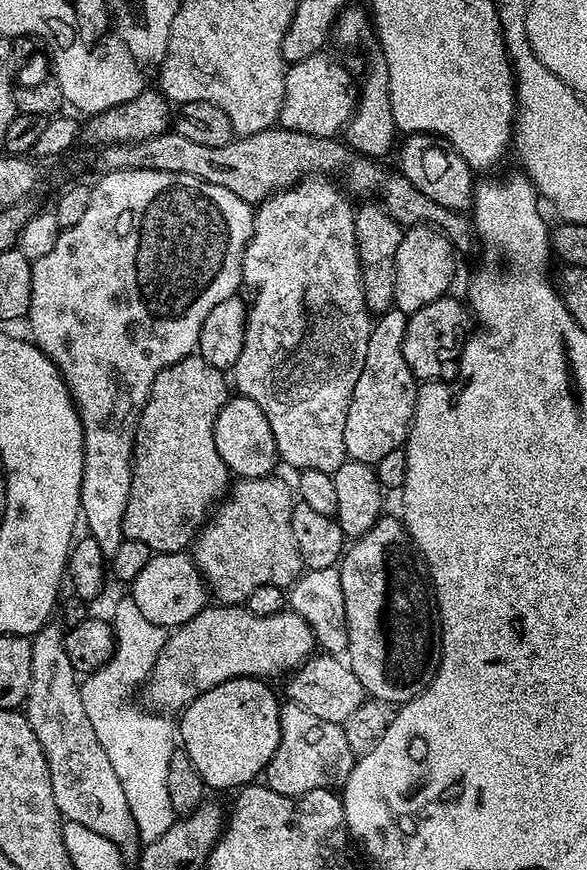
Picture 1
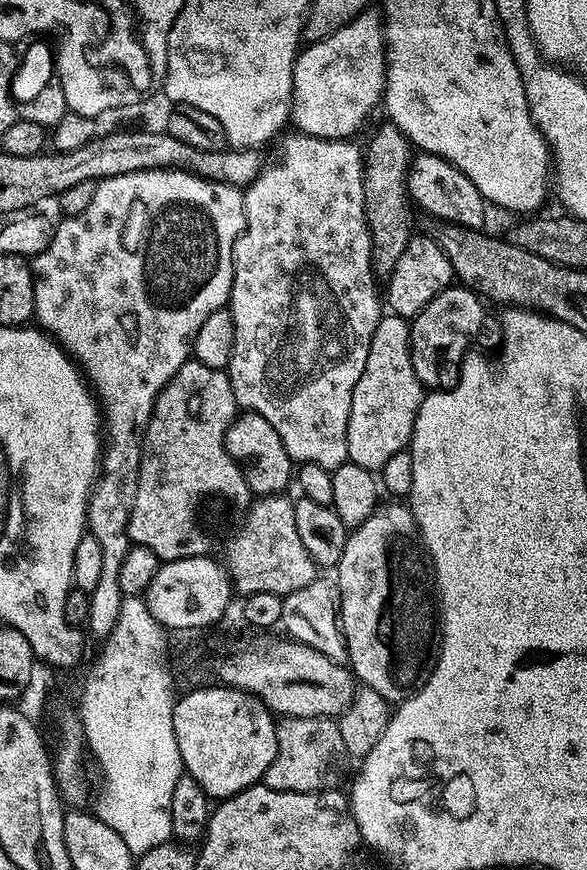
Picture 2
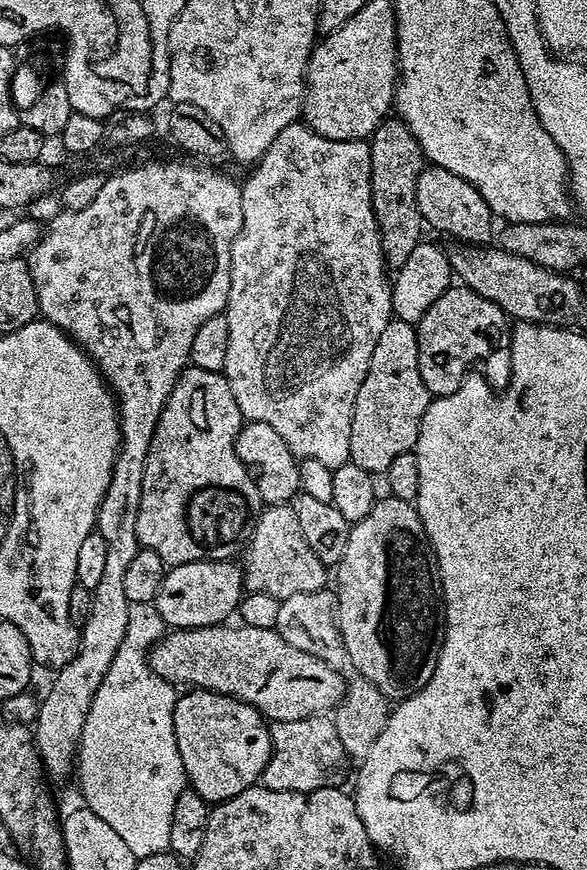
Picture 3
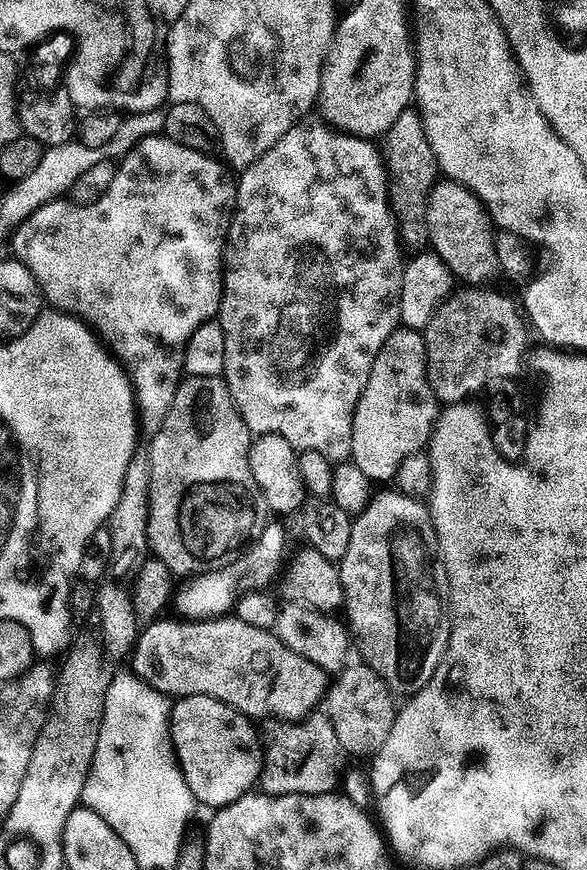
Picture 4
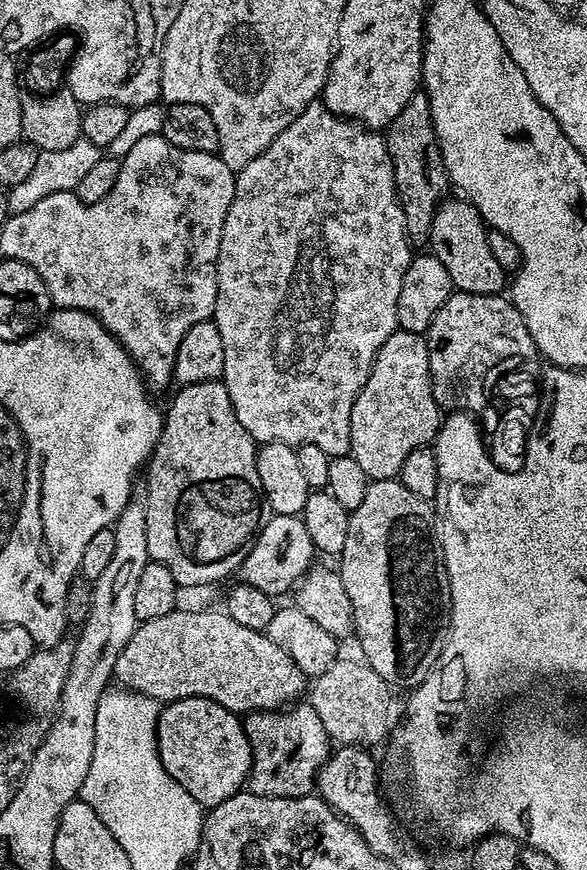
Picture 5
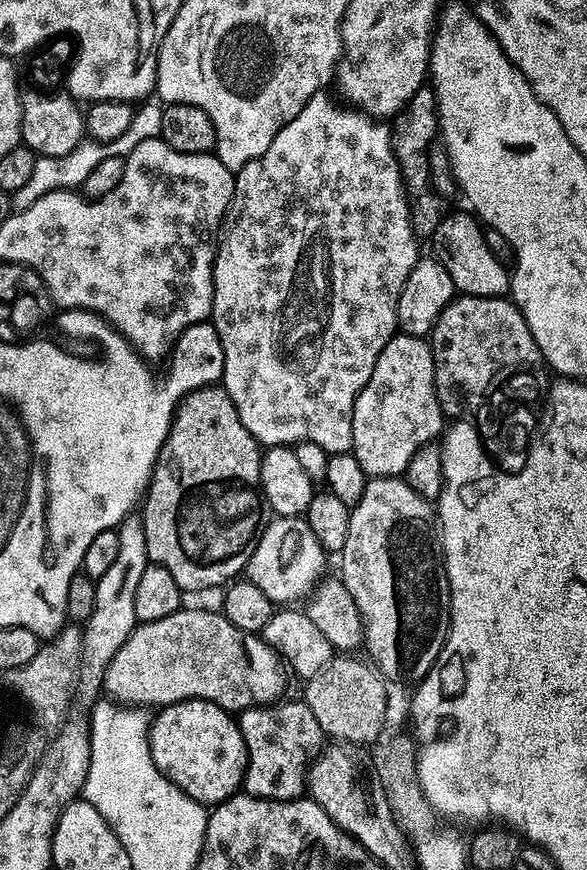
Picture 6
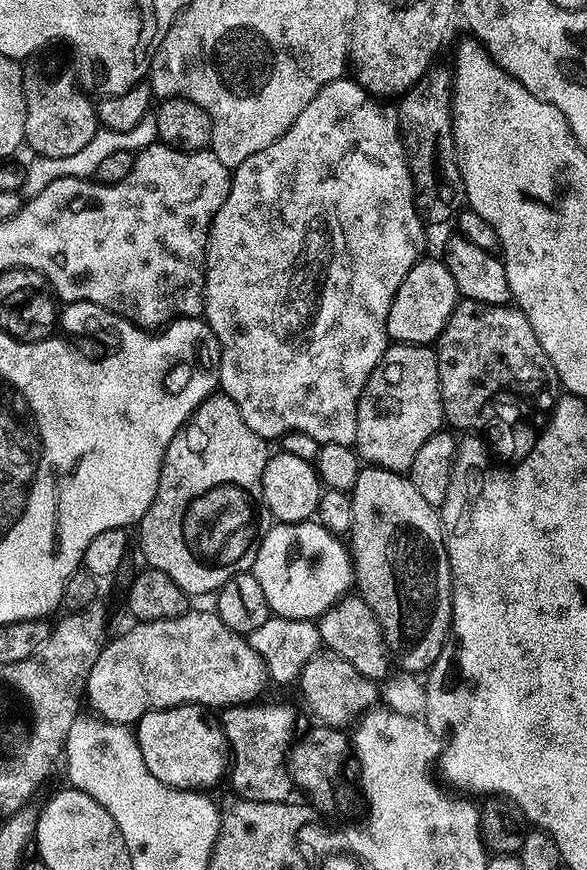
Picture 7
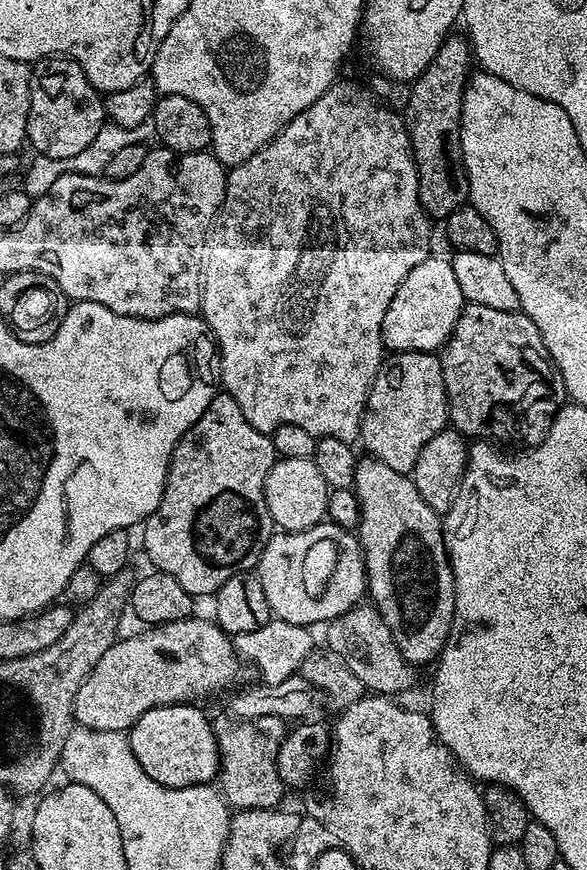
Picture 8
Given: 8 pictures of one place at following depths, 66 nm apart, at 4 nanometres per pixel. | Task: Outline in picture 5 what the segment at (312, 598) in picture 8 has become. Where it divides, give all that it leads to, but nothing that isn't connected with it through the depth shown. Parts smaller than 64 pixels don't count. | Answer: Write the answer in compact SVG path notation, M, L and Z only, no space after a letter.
M271 515L261 528L250 554L243 560L238 572L248 585L262 590L268 596L276 598L293 589L301 577L308 571L315 558L316 551L310 534L301 517Z

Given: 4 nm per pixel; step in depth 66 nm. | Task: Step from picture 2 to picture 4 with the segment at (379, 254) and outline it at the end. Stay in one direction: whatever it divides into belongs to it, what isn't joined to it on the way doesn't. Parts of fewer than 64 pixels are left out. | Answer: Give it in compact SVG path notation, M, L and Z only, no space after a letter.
M409 110L398 114L394 126L390 126L390 130L384 132L382 155L386 173L388 207L392 219L396 222L399 243L405 249L406 247L412 248L411 250L427 249L429 247L426 222L428 191L438 179L438 169L434 150L430 150L430 142L426 138L420 117L415 111Z

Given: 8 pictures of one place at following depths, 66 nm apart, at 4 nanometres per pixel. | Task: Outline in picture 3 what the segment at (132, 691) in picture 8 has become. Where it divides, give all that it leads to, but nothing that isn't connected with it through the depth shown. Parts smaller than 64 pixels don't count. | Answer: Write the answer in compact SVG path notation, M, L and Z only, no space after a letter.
M236 624L235 627L230 625L173 629L153 645L149 652L149 664L160 677L173 685L186 684L184 686L188 688L236 696L239 700L254 705L263 713L265 719L272 722L297 721L298 718L323 715L340 705L348 682L339 669L332 668L324 660L310 654L277 629L263 630L241 624Z

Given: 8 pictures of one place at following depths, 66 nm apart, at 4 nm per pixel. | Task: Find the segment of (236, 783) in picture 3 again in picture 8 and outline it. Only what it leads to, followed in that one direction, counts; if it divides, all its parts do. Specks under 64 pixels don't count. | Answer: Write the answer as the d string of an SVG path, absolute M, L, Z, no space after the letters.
M195 703L162 705L146 710L127 733L134 758L158 782L167 788L195 789L196 784L215 781L220 771L220 748L216 744L216 728L204 717Z

